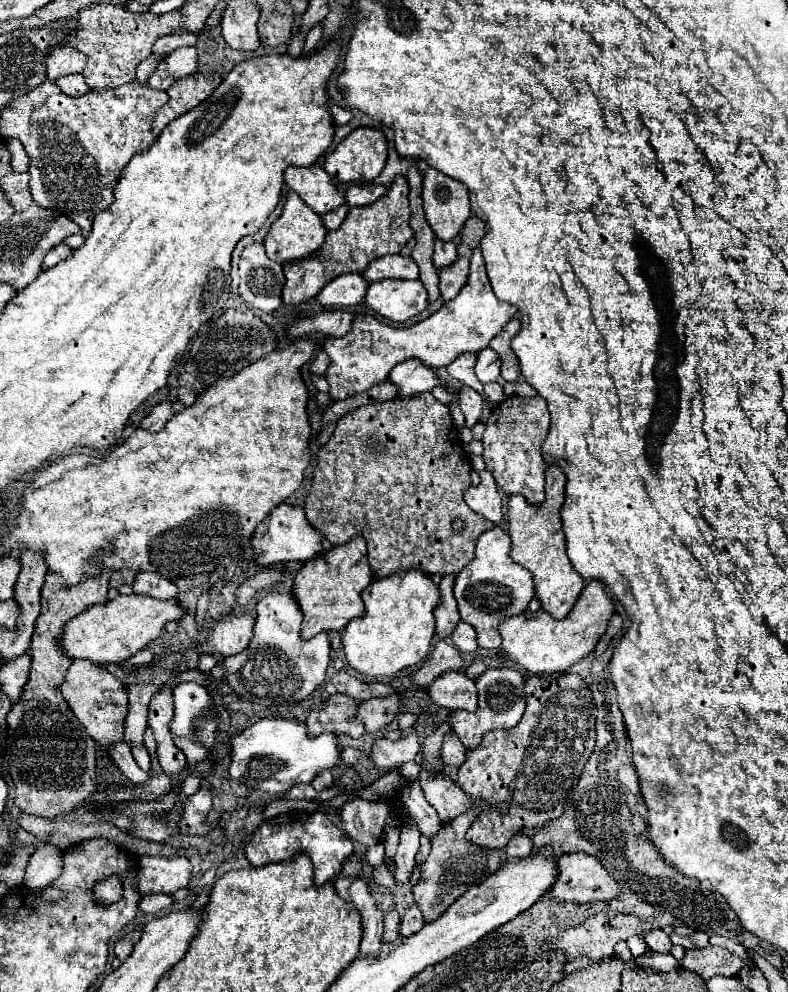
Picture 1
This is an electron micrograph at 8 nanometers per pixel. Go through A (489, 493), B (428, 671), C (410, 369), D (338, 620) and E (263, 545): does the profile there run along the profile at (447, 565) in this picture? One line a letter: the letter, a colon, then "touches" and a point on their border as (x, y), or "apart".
A: touches (473, 509)
B: apart
C: touches (414, 394)
D: touches (366, 551)
E: touches (310, 523)

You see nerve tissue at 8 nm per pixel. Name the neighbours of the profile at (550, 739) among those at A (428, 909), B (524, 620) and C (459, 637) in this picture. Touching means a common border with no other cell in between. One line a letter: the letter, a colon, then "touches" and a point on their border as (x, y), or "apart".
A: touches (479, 845)
B: touches (548, 674)
C: apart

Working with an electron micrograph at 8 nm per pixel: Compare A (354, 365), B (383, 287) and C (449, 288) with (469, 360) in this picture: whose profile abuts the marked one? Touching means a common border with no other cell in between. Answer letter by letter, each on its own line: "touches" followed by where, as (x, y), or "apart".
A: touches (457, 357)
B: apart
C: apart

